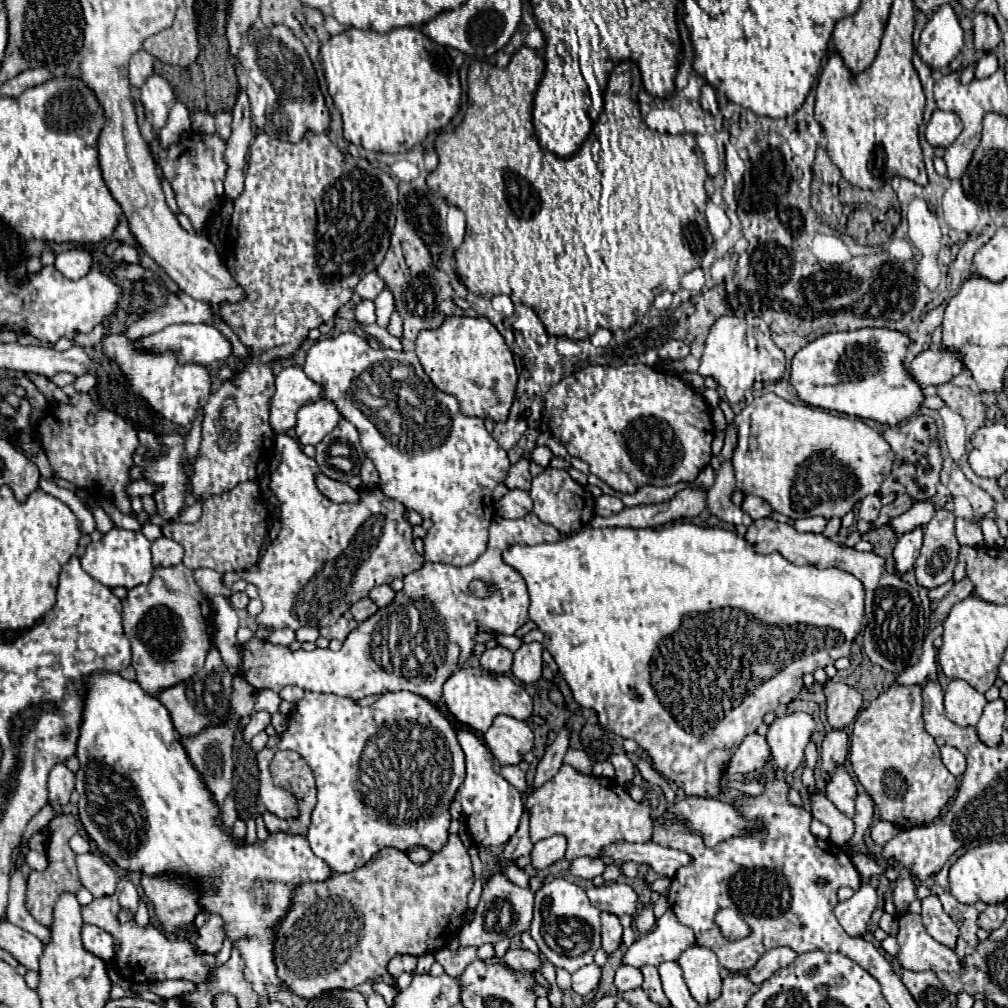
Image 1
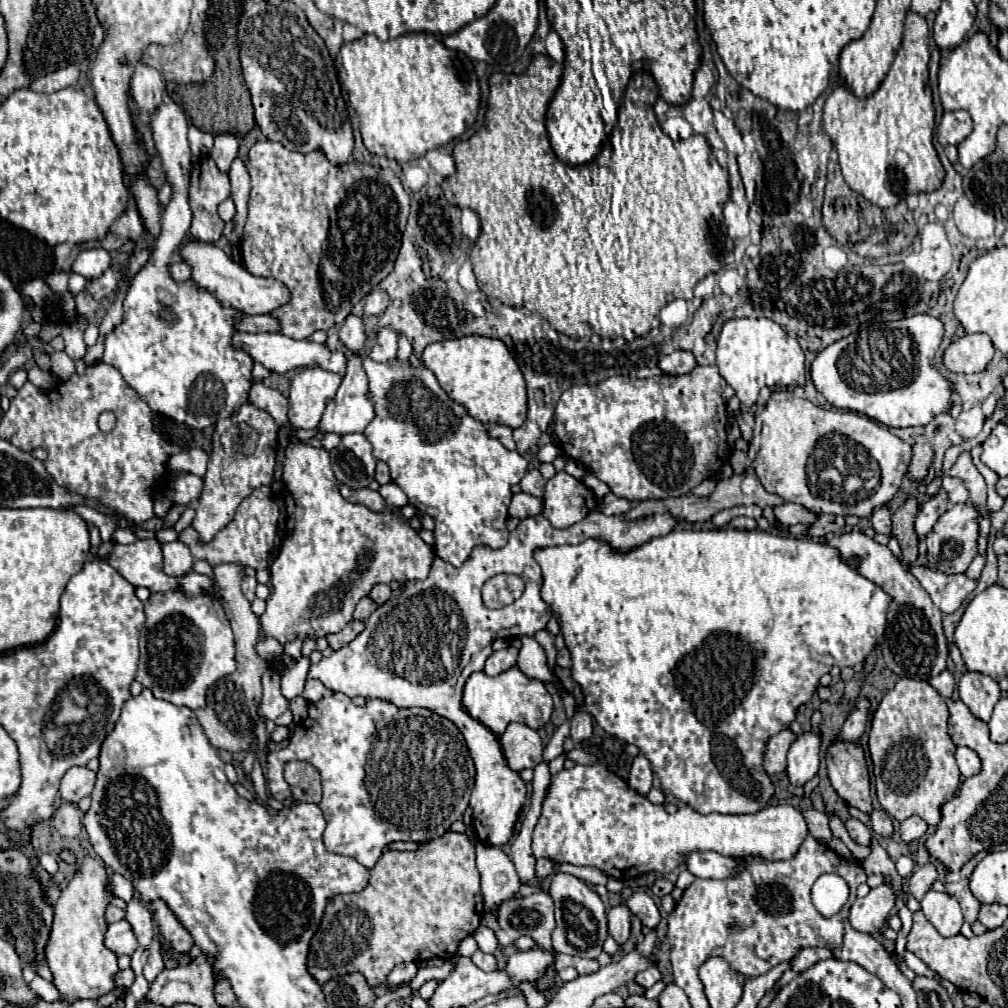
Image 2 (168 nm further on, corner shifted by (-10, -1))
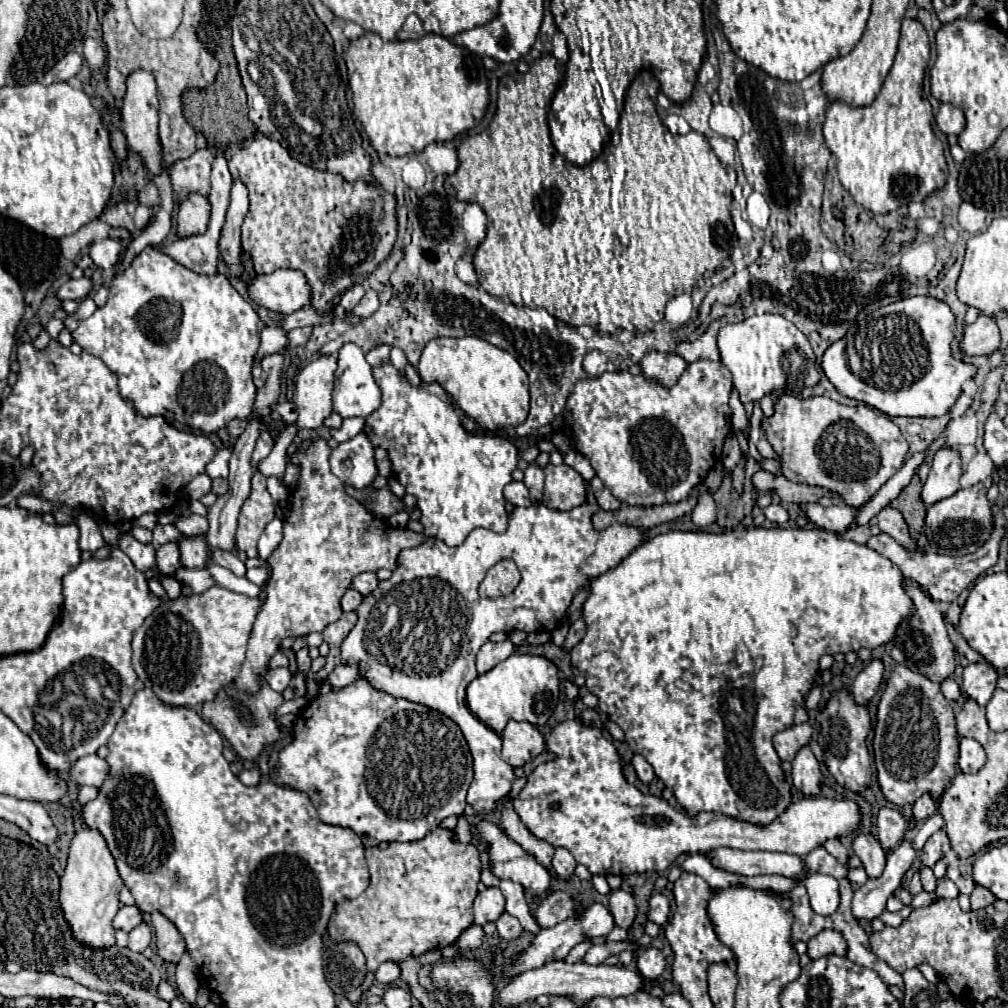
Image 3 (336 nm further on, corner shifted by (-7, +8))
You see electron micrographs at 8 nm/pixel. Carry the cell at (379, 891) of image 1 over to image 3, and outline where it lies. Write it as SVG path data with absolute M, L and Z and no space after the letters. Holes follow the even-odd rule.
M435 826L425 838L415 842L391 842L385 850L367 848L365 858L369 864L371 882L363 894L335 906L327 926L327 938L331 944L355 942L365 954L369 972L375 972L379 964L387 960L401 962L411 956L421 956L427 950L441 950L455 944L459 934L473 924L471 906L481 880L481 858L479 850L473 844L461 844L453 830Z

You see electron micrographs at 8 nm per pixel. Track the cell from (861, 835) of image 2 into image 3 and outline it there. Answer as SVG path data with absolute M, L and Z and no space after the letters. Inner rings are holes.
M859 832L855 836L855 840L853 840L853 852L861 858L867 876L875 878L875 876L879 876L883 872L885 852L883 852L883 848L881 848L881 844L877 842L875 836Z

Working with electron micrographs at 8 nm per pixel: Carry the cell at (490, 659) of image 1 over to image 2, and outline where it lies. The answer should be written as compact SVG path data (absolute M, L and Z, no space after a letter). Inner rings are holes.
M506 647L506 649L500 649L500 651L494 651L488 661L486 661L486 667L484 667L484 673L494 677L510 667L516 665L516 659L518 659L518 649L516 647Z

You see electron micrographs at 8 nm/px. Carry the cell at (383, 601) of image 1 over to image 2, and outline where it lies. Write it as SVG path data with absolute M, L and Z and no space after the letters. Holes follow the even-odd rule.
M374 585L368 597L370 597L370 599L372 599L374 603L378 603L378 605L382 605L382 603L386 603L386 601L388 601L388 597L390 597L390 593L392 593L392 589L390 589L388 585Z

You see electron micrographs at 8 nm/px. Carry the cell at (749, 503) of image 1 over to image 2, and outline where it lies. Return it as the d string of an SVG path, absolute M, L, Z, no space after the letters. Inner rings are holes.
M786 503L786 505L778 505L774 507L774 513L776 513L776 519L784 525L796 525L796 523L802 523L806 527L810 527L814 521L816 521L816 513L812 511L806 511L806 507L798 507L796 503Z

